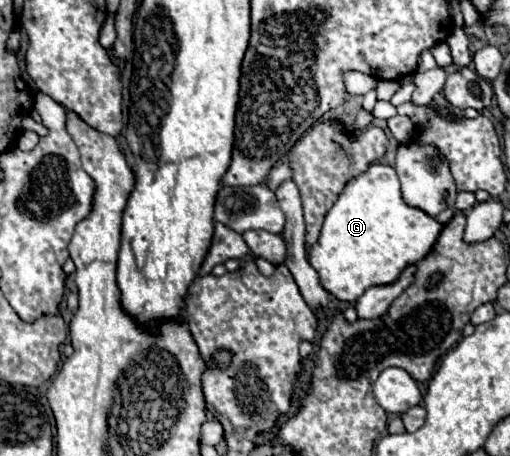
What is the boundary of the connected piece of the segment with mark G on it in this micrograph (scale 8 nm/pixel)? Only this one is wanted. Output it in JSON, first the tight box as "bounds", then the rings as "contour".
{"bounds":[309,163,443,303],"contour":[[[373,163],[365,173],[345,185],[335,205],[327,211],[319,241],[309,249],[309,263],[319,273],[319,283],[325,291],[341,301],[355,303],[371,285],[387,285],[395,281],[407,265],[421,261],[433,249],[441,229],[443,225],[435,217],[403,201],[399,191],[399,179],[393,167]]]}

